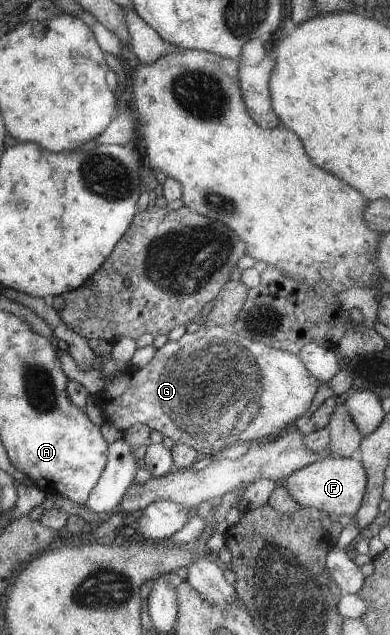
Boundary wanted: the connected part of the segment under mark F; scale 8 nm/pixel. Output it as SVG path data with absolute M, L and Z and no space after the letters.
M357 455L351 457L325 456L320 461L292 472L281 486L287 489L295 504L328 512L333 518L342 514L355 516L364 502L368 473Z

